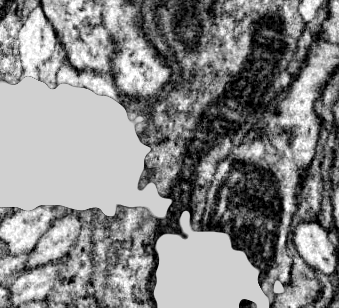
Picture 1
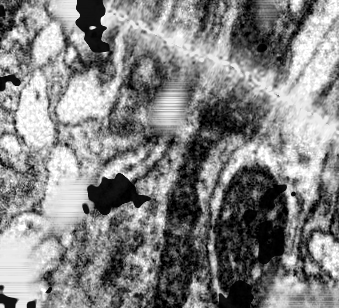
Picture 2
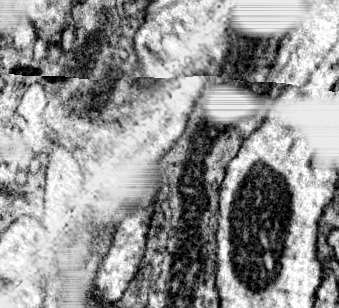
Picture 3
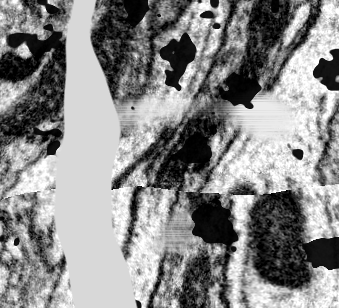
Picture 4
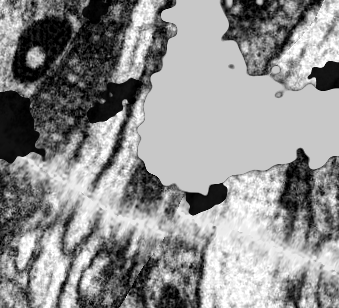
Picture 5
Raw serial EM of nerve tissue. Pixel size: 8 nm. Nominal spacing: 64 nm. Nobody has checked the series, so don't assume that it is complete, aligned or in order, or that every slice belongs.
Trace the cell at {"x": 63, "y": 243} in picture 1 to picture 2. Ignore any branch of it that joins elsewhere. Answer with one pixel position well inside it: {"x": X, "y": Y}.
{"x": 47, "y": 257}

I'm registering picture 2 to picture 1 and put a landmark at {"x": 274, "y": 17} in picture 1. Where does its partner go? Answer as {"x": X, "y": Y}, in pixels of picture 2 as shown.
{"x": 265, "y": 13}

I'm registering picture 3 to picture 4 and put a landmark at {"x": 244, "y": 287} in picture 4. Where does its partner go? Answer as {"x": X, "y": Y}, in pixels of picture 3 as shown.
{"x": 225, "y": 282}

